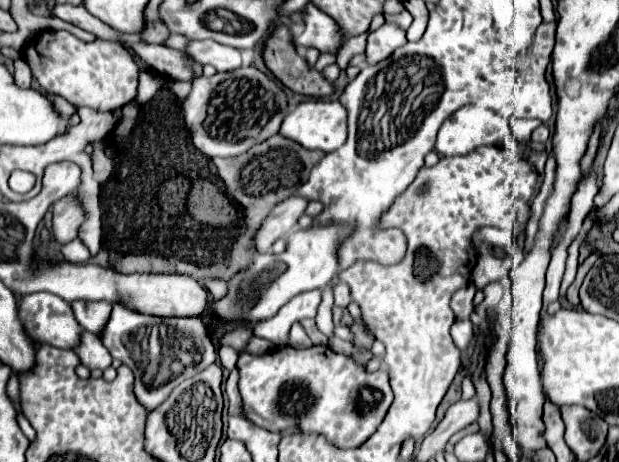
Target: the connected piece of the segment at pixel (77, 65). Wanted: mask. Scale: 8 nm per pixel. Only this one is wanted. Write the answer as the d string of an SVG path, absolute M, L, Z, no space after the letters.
M44 30L30 38L24 48L24 58L42 90L66 98L76 108L90 106L94 110L116 112L136 100L140 66L130 52L116 42L82 42L66 30Z

